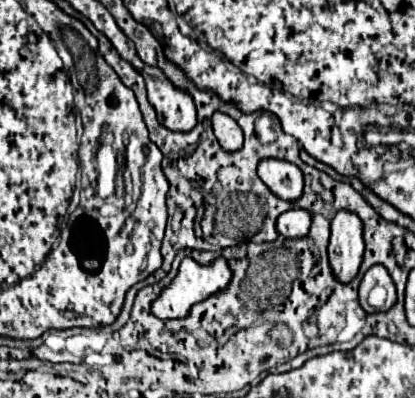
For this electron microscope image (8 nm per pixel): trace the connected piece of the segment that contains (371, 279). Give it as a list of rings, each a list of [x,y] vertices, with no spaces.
[[[373,265],[373,267],[363,275],[361,285],[359,285],[359,303],[361,303],[361,307],[363,307],[363,311],[365,311],[367,315],[375,313],[375,309],[371,309],[369,303],[367,303],[367,295],[369,295],[369,291],[371,291],[375,285],[381,285],[381,287],[387,289],[387,301],[385,301],[385,305],[383,305],[385,311],[397,301],[397,291],[395,291],[395,285],[393,285],[393,281],[391,281],[387,269],[385,269],[383,265]]]

